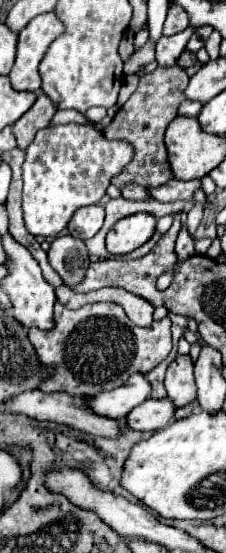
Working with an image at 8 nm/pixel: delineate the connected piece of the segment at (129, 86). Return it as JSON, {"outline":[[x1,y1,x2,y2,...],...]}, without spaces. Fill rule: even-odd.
{"outline":[[138,73,125,77,124,83,120,89,117,105,121,108,129,97,135,92,139,82]]}

